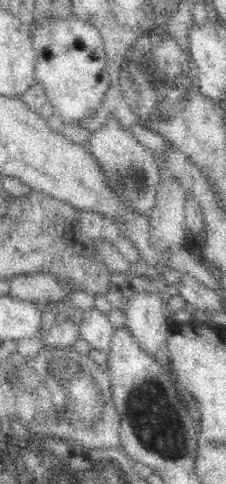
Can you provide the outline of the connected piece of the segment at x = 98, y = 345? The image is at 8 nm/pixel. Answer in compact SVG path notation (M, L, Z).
M95 305L82 312L79 334L89 342L91 348L107 351L114 329L108 314L103 313Z

